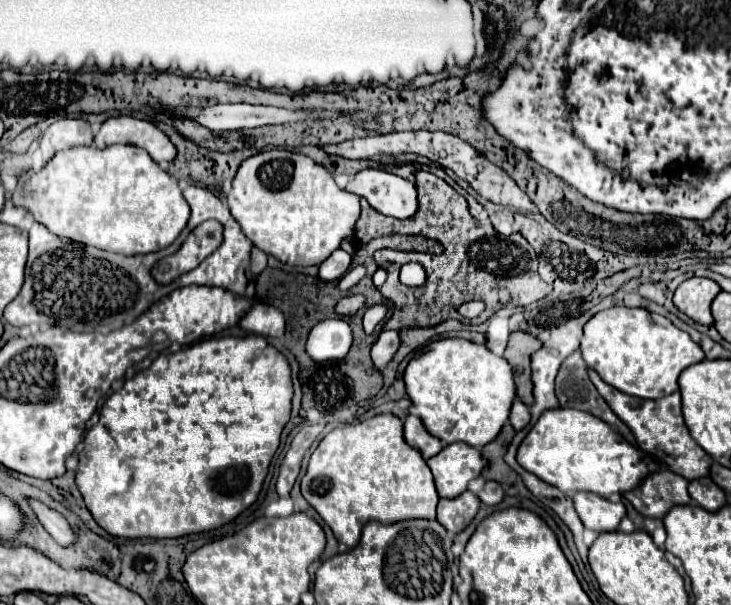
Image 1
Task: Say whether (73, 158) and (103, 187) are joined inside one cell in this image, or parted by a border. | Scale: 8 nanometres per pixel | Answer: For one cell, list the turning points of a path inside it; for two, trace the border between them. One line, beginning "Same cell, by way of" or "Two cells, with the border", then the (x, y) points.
Same cell, by way of (90, 173)

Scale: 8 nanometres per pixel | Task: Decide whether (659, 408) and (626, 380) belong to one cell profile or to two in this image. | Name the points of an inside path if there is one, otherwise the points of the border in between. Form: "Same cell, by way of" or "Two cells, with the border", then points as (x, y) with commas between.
Two cells, with the border (587, 368), (597, 371), (602, 381), (611, 385), (614, 389), (643, 400), (661, 399), (679, 390)

